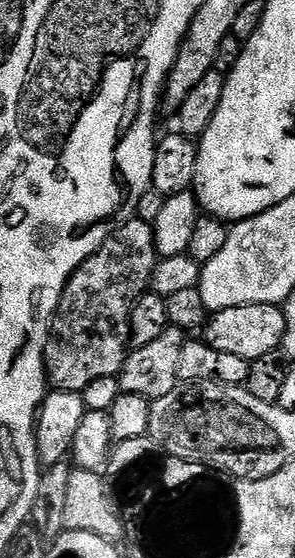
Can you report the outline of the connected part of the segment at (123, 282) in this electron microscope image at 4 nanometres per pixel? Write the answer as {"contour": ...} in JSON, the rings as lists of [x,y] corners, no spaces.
{"contour":[[[130,218],[126,224],[110,231],[101,241],[97,252],[91,254],[77,267],[59,298],[59,306],[49,325],[49,337],[45,347],[45,378],[50,389],[58,392],[88,393],[92,384],[100,380],[120,377],[129,343],[129,315],[135,302],[144,292],[150,291],[155,266],[158,262],[153,225]]]}

